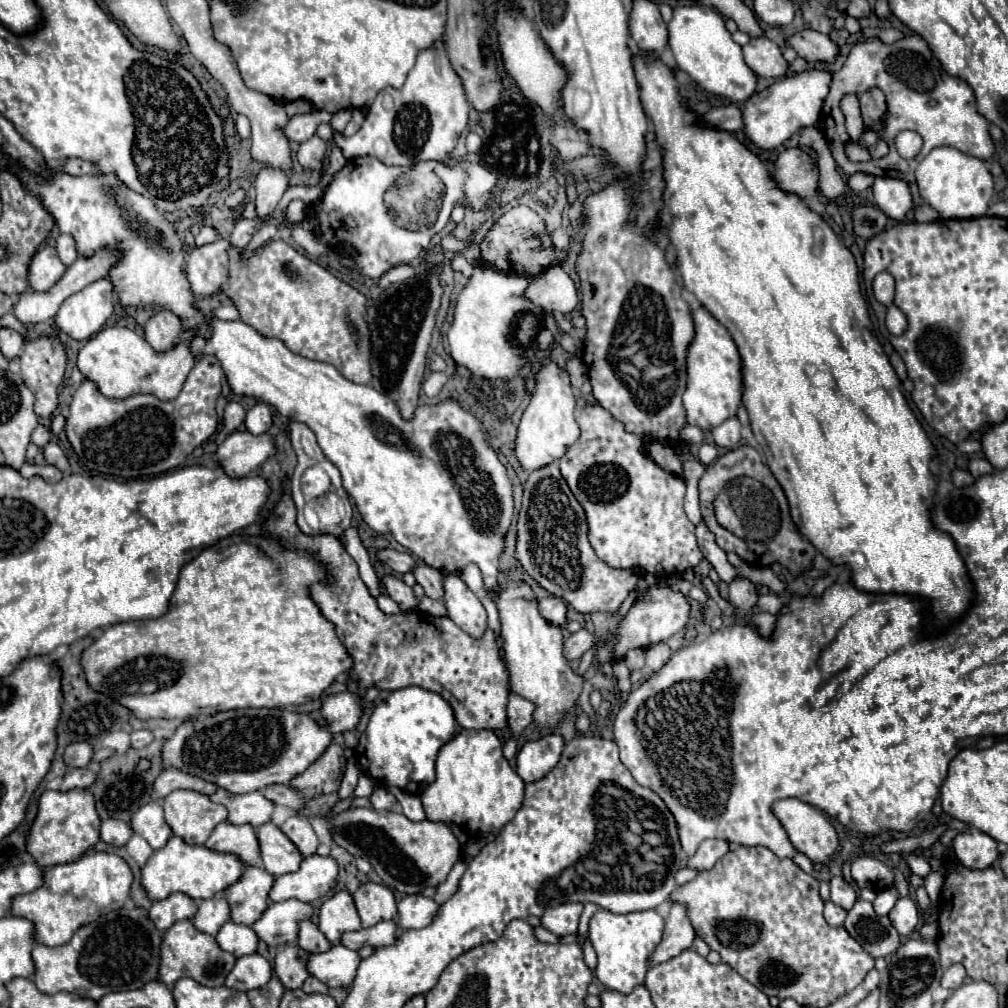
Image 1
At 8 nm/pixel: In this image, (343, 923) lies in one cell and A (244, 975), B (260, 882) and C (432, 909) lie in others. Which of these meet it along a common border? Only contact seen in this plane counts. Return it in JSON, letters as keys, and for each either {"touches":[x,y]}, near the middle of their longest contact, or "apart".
{"A":"apart","B":"apart","C":"apart"}

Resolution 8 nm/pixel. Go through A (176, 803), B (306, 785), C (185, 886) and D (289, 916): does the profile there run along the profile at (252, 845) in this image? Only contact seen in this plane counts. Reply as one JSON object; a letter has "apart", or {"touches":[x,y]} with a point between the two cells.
{"A":{"touches":[214,829]},"B":"apart","C":{"touches":[227,852]},"D":"apart"}

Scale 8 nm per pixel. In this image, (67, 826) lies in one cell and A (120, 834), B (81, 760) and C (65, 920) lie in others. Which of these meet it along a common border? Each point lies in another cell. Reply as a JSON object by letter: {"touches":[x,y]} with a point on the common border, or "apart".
{"A":{"touches":[99,829]},"B":"apart","C":{"touches":[69,862]}}

